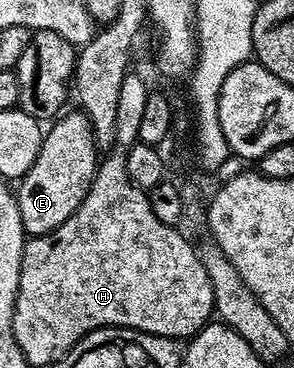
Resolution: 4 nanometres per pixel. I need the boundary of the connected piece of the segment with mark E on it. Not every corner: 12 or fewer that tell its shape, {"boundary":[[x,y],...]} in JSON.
{"boundary":[[83,111],[44,130],[16,186],[29,237],[67,223],[99,150]]}

